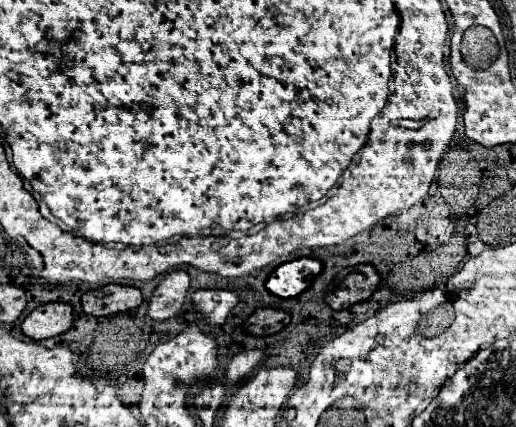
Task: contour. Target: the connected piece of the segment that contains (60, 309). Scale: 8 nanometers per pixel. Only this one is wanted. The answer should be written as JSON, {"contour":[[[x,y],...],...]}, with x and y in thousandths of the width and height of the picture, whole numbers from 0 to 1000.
{"contour":[[[87,710],[76,714],[60,738],[52,738],[41,756],[45,785],[79,799],[91,789],[118,785],[134,775],[141,761],[141,724],[126,710]]]}

